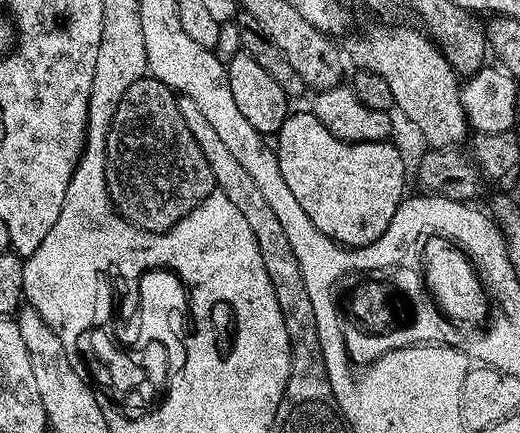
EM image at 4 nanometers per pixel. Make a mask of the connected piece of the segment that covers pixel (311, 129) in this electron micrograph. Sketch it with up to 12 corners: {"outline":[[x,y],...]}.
{"outline":[[303,109],[281,177],[348,249],[389,229],[407,167],[391,141],[346,143]]}

